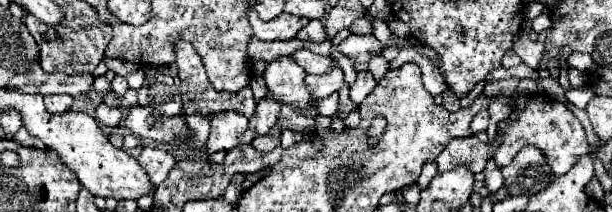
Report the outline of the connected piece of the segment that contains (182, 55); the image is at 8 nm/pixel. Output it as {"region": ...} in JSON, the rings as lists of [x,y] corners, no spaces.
{"region":[[[182,41],[176,43],[176,65],[178,65],[178,77],[182,81],[182,87],[186,87],[186,89],[180,89],[186,115],[196,115],[196,113],[208,115],[208,113],[226,113],[226,111],[238,111],[238,113],[246,115],[248,119],[254,115],[256,103],[254,103],[250,87],[244,87],[240,93],[218,93],[218,91],[214,91],[214,87],[210,87],[210,83],[208,83],[200,55],[194,51],[194,47],[190,43],[182,43]]]}

